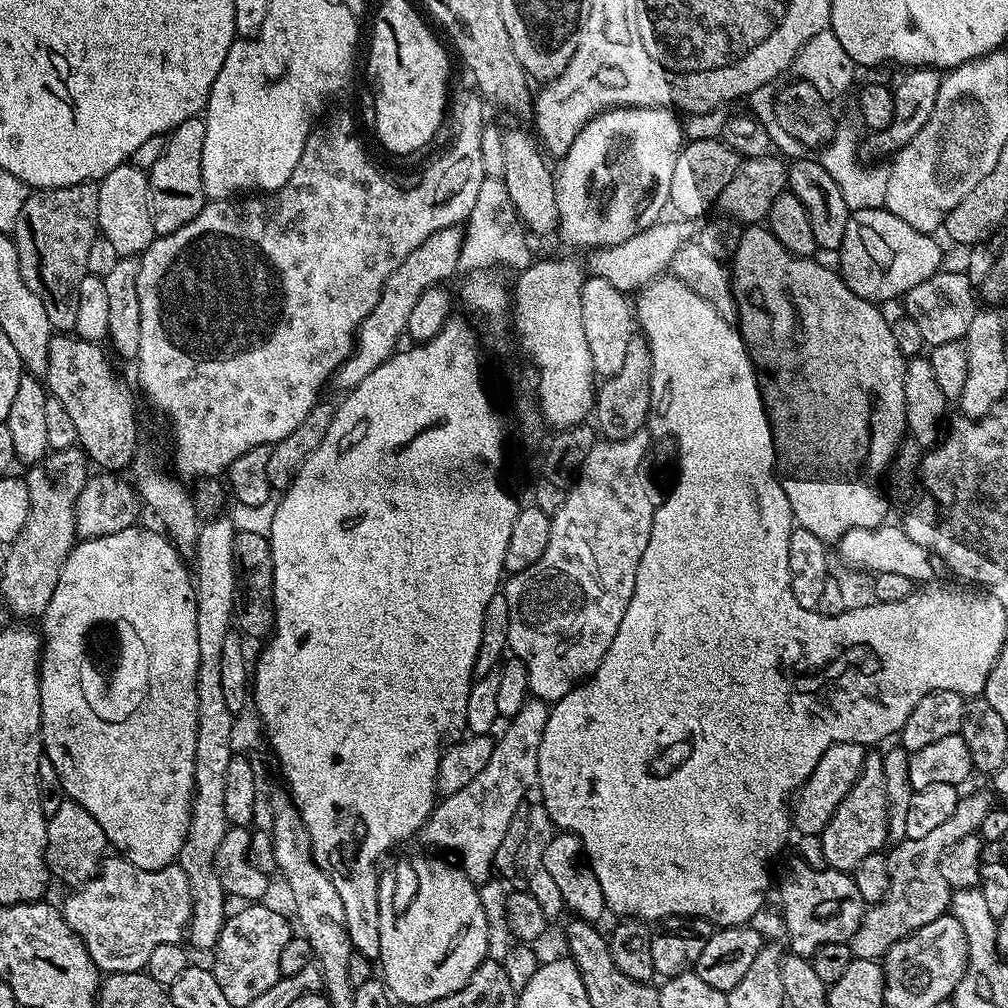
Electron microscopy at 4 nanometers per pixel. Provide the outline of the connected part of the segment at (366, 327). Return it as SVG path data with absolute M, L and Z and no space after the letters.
M463 227L443 228L426 238L390 278L386 278L386 286L378 298L378 306L370 310L370 314L361 322L360 330L356 334L356 342L352 350L352 355L344 361L342 367L336 371L335 383L340 383L344 390L350 390L366 378L366 374L378 370L382 362L386 362L392 357L393 352L397 351L396 344L407 333L407 322L410 314L413 313L414 306L417 305L418 298L426 293L428 287L443 285L448 282L452 275L457 275L459 266L459 255L462 252L464 240Z

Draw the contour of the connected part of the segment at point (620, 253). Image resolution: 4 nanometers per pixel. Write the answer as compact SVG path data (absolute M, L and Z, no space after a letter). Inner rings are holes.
M688 218L675 219L652 224L646 230L634 234L634 238L626 238L626 242L591 249L587 253L588 272L593 276L601 276L625 294L639 293L651 280L659 280L665 275L671 269L674 254L678 254L678 250L682 250L682 246L693 239L693 221Z

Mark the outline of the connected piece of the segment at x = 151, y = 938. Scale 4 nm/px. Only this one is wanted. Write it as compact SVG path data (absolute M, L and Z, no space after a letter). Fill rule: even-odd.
M119 854L105 859L100 865L100 875L90 882L79 885L62 903L64 921L86 946L90 958L101 973L139 972L145 967L150 953L166 942L181 943L188 930L188 919L192 917L192 891L186 874L179 863L173 862L158 870L136 868Z

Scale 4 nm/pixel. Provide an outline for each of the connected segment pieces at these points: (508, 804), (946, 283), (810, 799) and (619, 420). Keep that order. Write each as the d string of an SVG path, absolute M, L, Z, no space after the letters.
M535 698L527 700L522 710L518 710L518 714L507 721L508 729L501 734L500 740L498 736L493 743L490 762L486 762L486 770L482 770L482 774L478 774L474 782L462 786L458 794L443 797L433 807L431 814L428 815L428 821L423 826L422 837L424 836L426 843L433 844L436 848L445 848L448 852L460 852L461 858L464 859L462 869L472 881L481 882L488 875L493 875L498 846L506 834L506 826L510 826L510 818L514 818L514 810L518 810L518 806L525 803L524 795L532 787L534 789L537 787L538 750L542 746L542 734L546 734L549 711L549 705L545 701Z
M941 270L934 273L926 282L918 282L914 290L902 297L902 305L908 311L916 332L928 346L942 342L963 340L970 330L970 322L974 322L974 314L978 310L978 292L968 277L967 271L947 272Z
M838 742L832 744L830 750L822 754L822 758L818 758L818 766L814 766L814 774L810 774L810 778L806 778L802 787L796 789L790 804L792 827L797 833L800 831L804 836L816 838L826 830L834 810L838 810L842 798L850 794L854 782L858 782L865 755L865 745L856 742Z
M633 335L624 355L623 365L612 377L599 385L594 405L594 424L599 435L606 440L630 438L641 431L648 423L650 410L650 378L652 377L652 359L648 341L643 335Z

